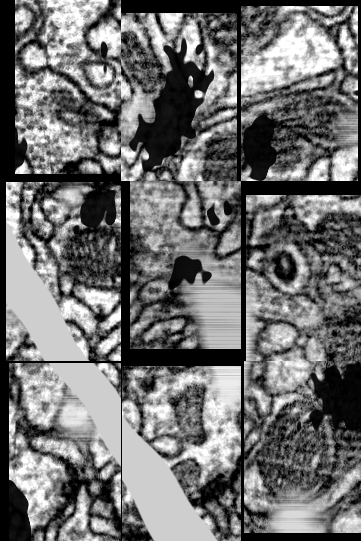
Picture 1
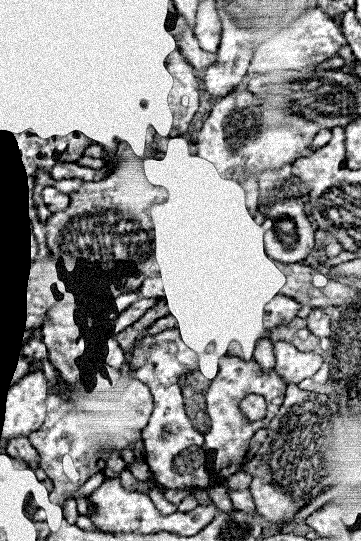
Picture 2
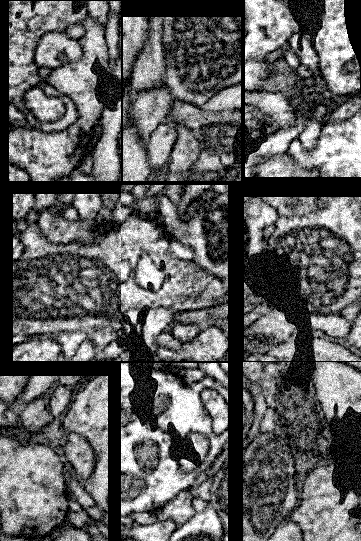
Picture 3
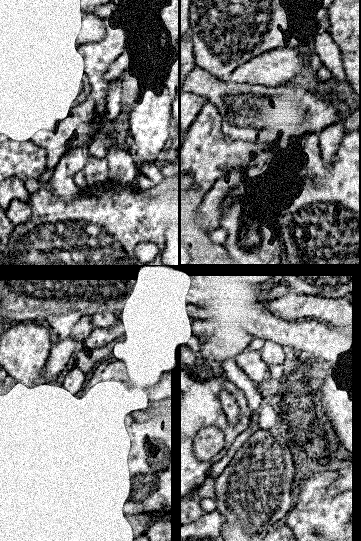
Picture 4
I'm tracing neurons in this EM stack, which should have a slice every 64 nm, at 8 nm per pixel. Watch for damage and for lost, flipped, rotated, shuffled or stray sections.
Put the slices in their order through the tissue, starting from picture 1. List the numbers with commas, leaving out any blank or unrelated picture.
1, 2, 4, 3

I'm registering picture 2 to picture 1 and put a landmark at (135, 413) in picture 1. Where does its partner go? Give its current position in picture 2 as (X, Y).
(146, 397)

